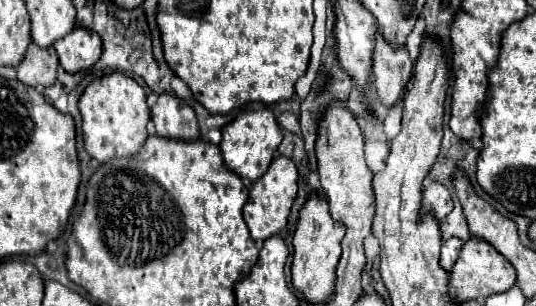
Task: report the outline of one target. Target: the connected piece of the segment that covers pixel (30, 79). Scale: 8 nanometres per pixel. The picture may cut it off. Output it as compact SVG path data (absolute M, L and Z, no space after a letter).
M35 43L29 45L25 59L17 67L17 81L37 87L37 85L53 85L59 69L59 59L53 47L39 47Z

